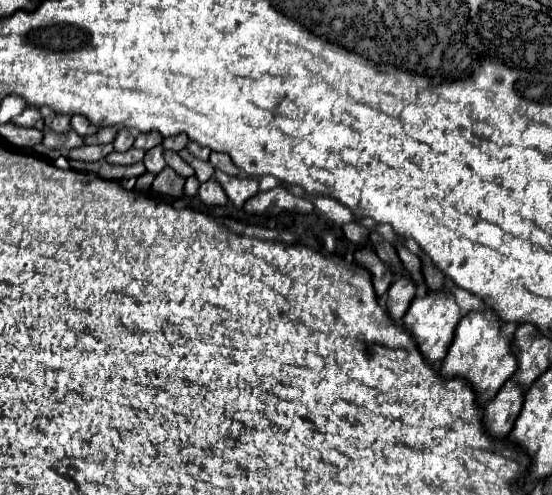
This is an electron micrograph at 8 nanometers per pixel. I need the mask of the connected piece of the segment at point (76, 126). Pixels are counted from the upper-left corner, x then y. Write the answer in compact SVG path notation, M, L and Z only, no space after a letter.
M72 117L72 129L78 133L78 135L92 135L98 131L96 125L90 125L90 121L86 121L86 117Z

